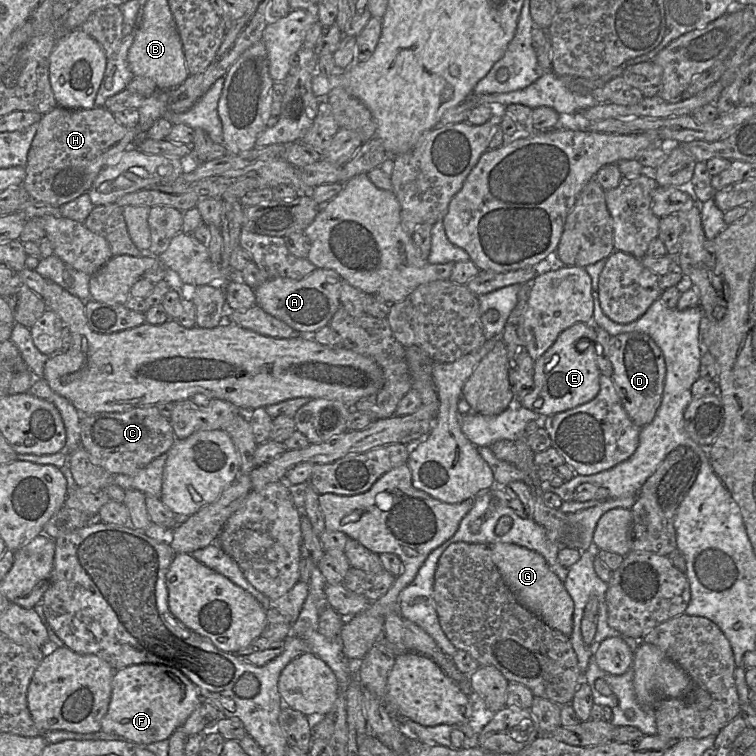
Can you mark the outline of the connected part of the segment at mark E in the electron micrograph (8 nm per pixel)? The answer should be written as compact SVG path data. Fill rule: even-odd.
M579 322L562 331L554 344L535 361L533 390L523 397L519 404L542 415L551 416L594 399L600 390L601 376L594 346L596 339L596 327L592 323ZM580 338L587 338L591 341L591 345L585 351L576 349L576 343ZM555 354L559 356L559 361L551 371L548 371L547 362Z

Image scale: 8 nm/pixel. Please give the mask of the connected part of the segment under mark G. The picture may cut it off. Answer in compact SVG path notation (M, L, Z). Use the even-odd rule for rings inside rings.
M490 544L491 558L517 602L553 629L570 637L573 631L574 602L563 581L550 569L545 558L530 549L511 544Z

